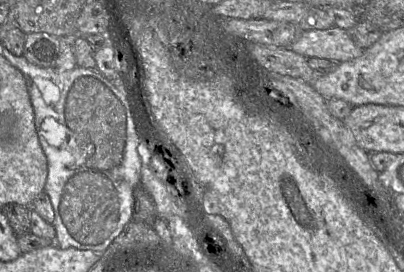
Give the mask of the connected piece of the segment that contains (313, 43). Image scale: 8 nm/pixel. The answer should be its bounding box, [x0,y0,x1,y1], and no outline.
[289,26,365,62]

